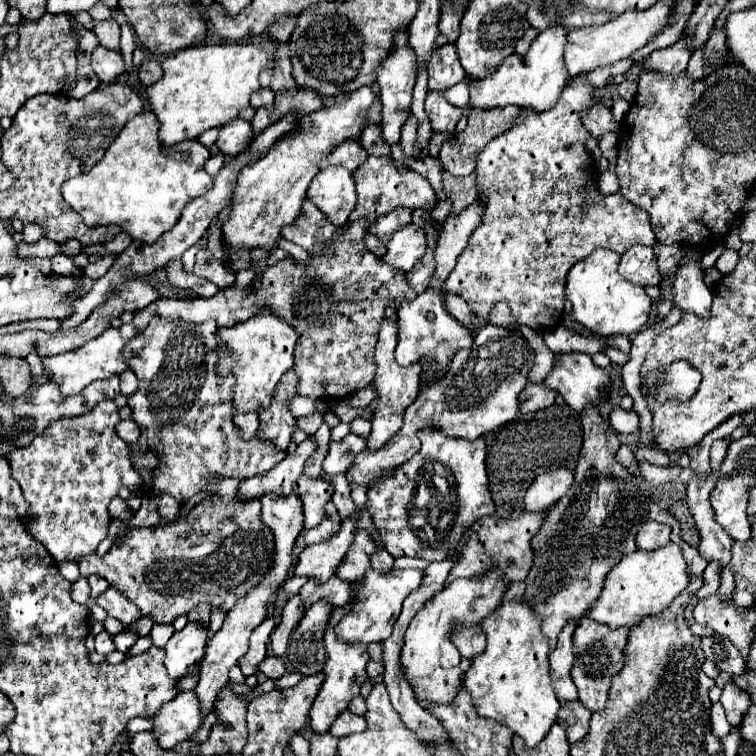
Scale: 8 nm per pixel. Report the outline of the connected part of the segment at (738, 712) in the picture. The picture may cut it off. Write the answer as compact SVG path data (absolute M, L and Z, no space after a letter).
M728 681L728 683L722 687L720 703L724 705L728 723L730 723L732 727L736 727L736 725L740 725L742 713L750 707L752 701L750 701L750 695L748 695L746 691L742 691L742 689L736 687L732 681Z

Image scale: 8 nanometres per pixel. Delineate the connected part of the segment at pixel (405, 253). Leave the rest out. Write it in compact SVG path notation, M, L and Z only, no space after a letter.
M406 225L390 237L386 247L386 255L380 259L394 269L402 269L406 273L414 267L422 253L426 253L426 237L422 237L422 233L414 229L414 225Z

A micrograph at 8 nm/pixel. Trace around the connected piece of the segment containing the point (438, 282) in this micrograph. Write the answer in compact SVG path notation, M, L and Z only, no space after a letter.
M476 199L472 205L468 205L460 213L450 213L446 217L446 229L442 231L442 241L438 241L438 249L434 253L436 273L430 281L434 289L442 289L446 275L456 265L456 257L464 251L472 231L480 225L482 213L484 213L484 203L482 199Z

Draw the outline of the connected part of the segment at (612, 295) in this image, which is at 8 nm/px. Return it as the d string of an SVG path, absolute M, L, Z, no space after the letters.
M596 249L586 259L578 261L566 277L566 299L574 305L572 317L580 325L602 337L628 337L640 331L648 323L648 315L652 311L652 301L646 295L644 287L626 281L618 273L618 259L620 255L612 249Z

